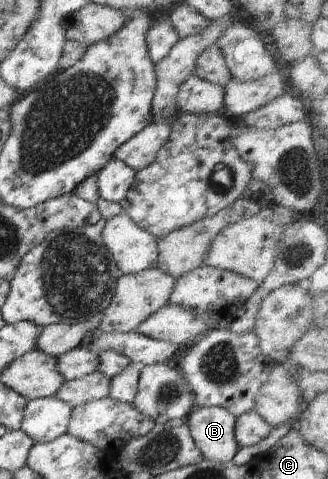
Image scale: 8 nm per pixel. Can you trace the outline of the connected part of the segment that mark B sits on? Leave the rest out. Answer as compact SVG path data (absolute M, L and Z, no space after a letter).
M195 406L187 416L192 440L210 462L236 461L240 446L235 437L236 417L220 407Z

